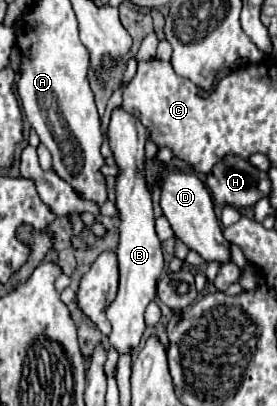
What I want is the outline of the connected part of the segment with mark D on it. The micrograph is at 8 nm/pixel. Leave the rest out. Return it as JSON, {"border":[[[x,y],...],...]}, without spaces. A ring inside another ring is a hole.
{"border":[[[167,171],[163,175],[163,187],[161,187],[161,209],[171,223],[175,237],[181,239],[189,249],[197,251],[207,263],[217,261],[223,265],[231,261],[231,253],[229,253],[231,243],[223,237],[221,225],[213,211],[213,199],[197,175]]]}

